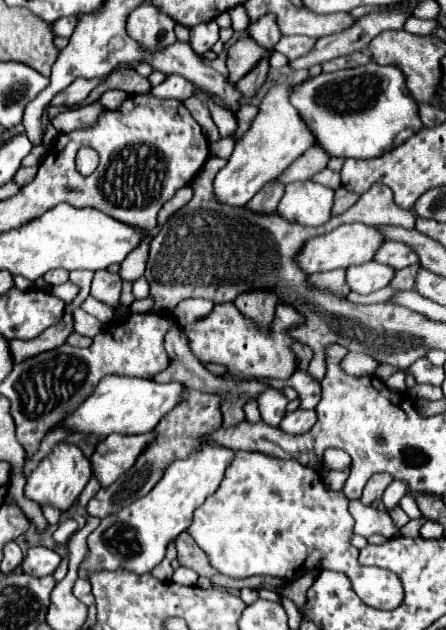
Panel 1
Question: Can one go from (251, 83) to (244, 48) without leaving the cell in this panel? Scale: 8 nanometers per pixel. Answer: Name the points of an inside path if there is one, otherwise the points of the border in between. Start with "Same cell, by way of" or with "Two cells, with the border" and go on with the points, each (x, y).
Two cells, with the border (236, 84), (243, 77), (245, 77), (245, 75), (247, 75), (249, 71), (252, 71), (264, 58), (269, 57)

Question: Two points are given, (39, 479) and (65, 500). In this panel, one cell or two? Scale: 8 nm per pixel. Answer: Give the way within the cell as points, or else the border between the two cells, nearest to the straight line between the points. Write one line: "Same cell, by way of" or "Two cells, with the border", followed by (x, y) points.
Same cell, by way of (59, 500)

